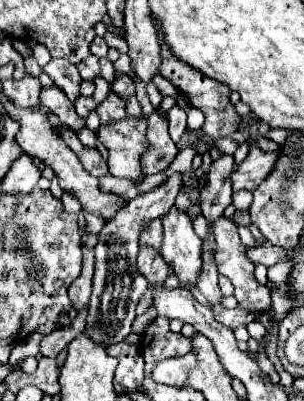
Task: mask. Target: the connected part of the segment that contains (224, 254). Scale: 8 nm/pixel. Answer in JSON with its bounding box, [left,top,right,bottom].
[211,217,271,313]

